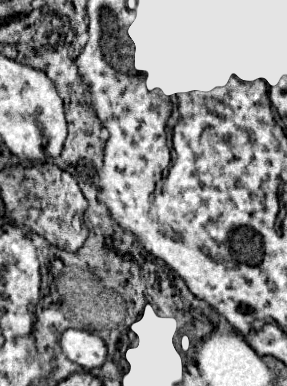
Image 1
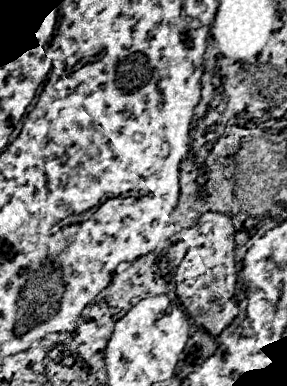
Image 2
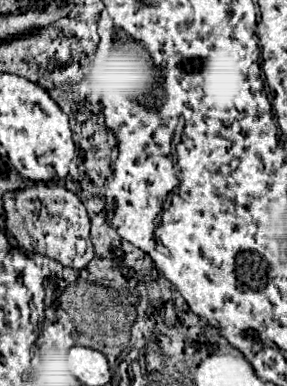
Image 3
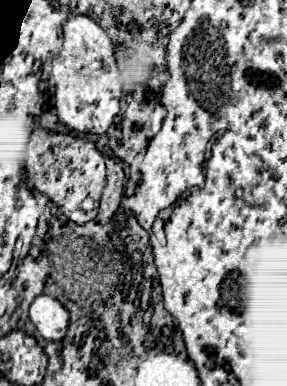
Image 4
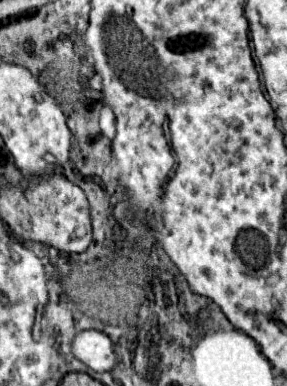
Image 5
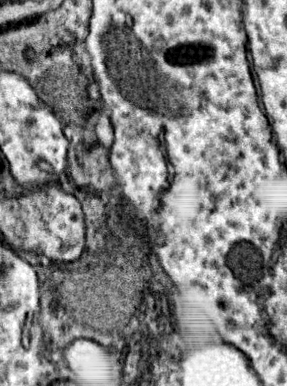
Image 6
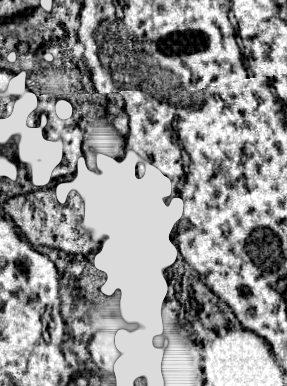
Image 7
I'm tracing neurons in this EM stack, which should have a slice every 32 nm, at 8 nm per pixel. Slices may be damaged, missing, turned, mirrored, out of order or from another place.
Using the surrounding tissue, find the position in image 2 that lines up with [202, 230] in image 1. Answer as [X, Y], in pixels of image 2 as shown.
[142, 119]

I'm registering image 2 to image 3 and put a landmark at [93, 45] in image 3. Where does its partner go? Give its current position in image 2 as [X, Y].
[43, 343]

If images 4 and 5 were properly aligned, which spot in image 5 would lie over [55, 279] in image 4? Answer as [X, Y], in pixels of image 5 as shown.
[81, 312]

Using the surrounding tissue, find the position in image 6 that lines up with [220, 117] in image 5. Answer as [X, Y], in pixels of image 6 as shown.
[216, 130]

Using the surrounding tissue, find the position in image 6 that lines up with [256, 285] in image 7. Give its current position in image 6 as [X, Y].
[237, 299]

